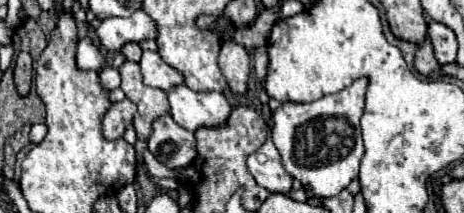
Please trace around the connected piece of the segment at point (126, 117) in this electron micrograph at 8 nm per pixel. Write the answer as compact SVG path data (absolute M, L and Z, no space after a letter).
M130 99L114 103L102 121L102 133L106 139L118 139L124 135L126 127L132 125L132 119L136 115L136 105Z

